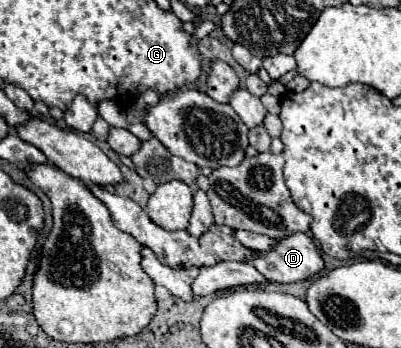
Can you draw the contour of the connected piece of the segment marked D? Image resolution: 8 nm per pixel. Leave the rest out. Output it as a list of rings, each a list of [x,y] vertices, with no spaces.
[[[291,233],[283,239],[277,239],[275,247],[271,251],[255,251],[251,259],[247,259],[265,279],[277,281],[277,283],[295,283],[313,277],[323,269],[323,259],[313,243],[313,239],[305,233]]]

